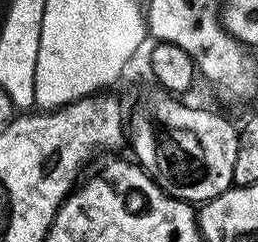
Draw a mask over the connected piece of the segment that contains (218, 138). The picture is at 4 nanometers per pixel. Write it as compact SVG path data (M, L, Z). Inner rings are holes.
M153 88L146 90L138 98L134 111L128 114L128 146L134 149L133 157L137 165L146 171L146 175L164 192L176 196L191 204L205 204L220 196L234 186L232 168L236 168L236 148L238 130L226 118L213 114L210 110L197 110L194 106L185 106L169 90Z

